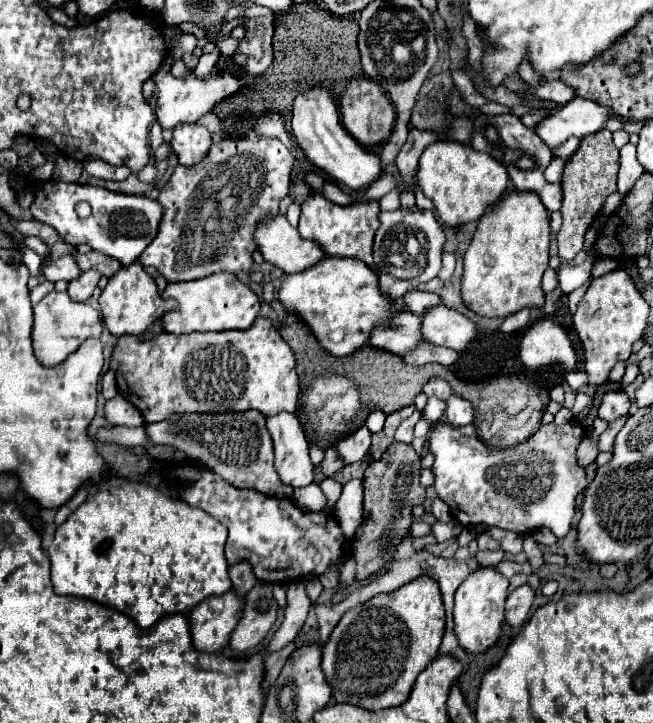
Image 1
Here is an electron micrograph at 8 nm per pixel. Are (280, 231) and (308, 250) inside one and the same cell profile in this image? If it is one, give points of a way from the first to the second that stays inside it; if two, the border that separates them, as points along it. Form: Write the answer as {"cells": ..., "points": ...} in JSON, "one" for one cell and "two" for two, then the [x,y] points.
{"cells":"one","points":[[298,253]]}

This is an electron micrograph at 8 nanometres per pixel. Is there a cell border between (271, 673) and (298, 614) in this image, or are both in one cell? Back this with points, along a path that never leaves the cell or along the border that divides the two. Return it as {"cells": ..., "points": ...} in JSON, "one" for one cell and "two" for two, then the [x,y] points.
{"cells":"two","points":[[266,654],[280,651],[280,649],[283,649],[289,642],[294,642]]}

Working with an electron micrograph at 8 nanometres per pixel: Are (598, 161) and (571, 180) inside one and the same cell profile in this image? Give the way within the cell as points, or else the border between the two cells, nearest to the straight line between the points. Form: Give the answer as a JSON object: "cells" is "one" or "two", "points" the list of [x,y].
{"cells":"one","points":[[577,170]]}

